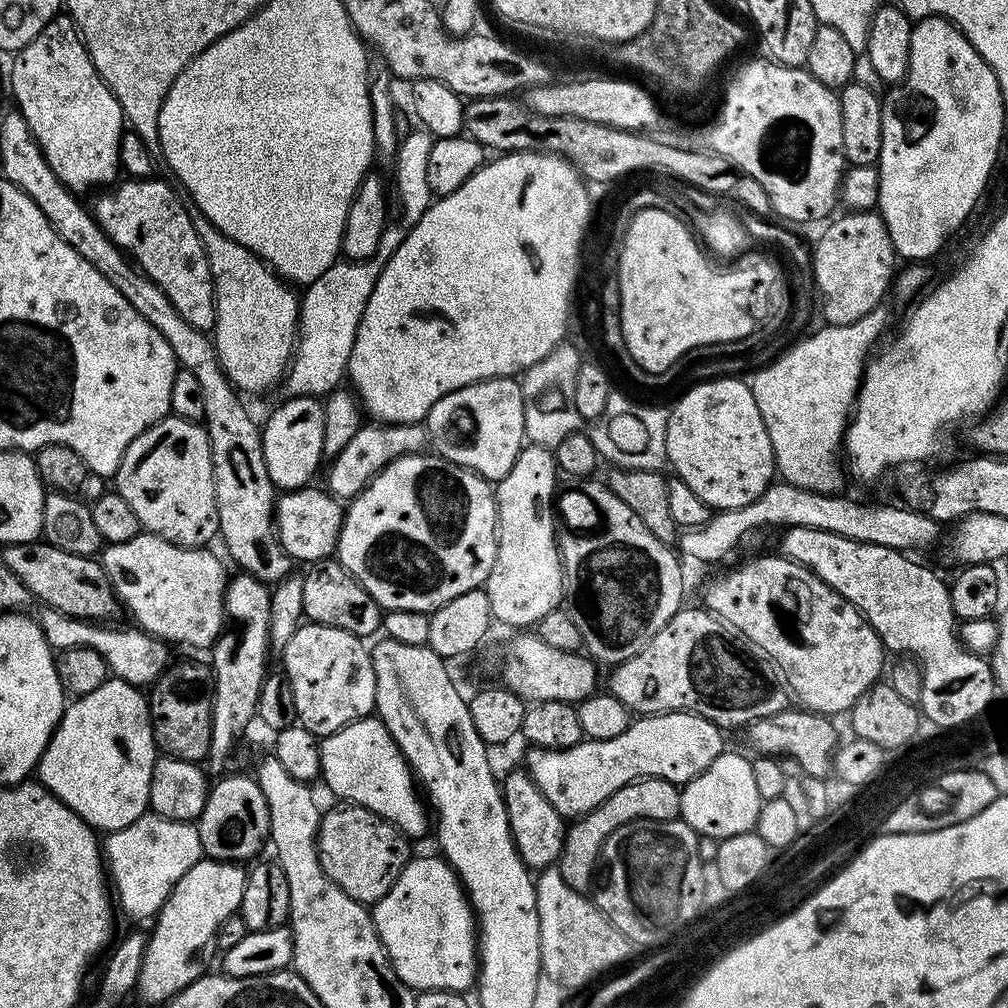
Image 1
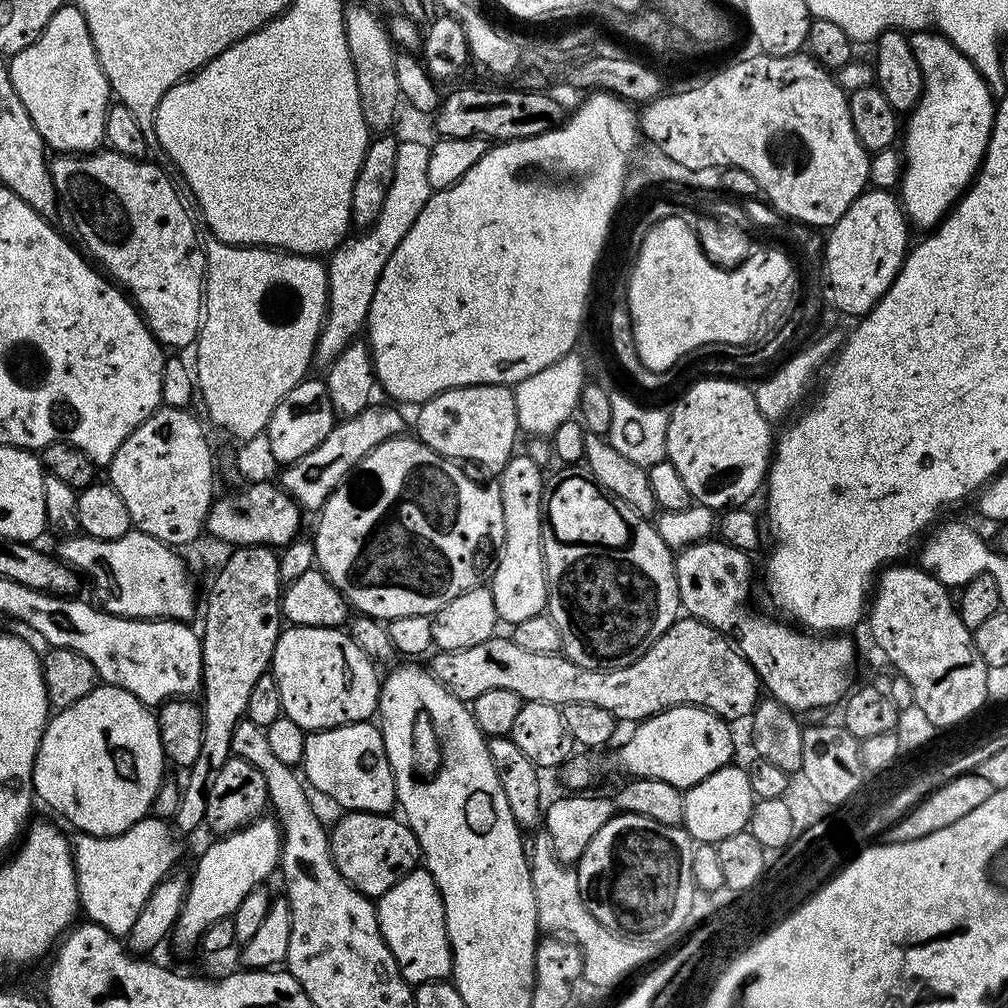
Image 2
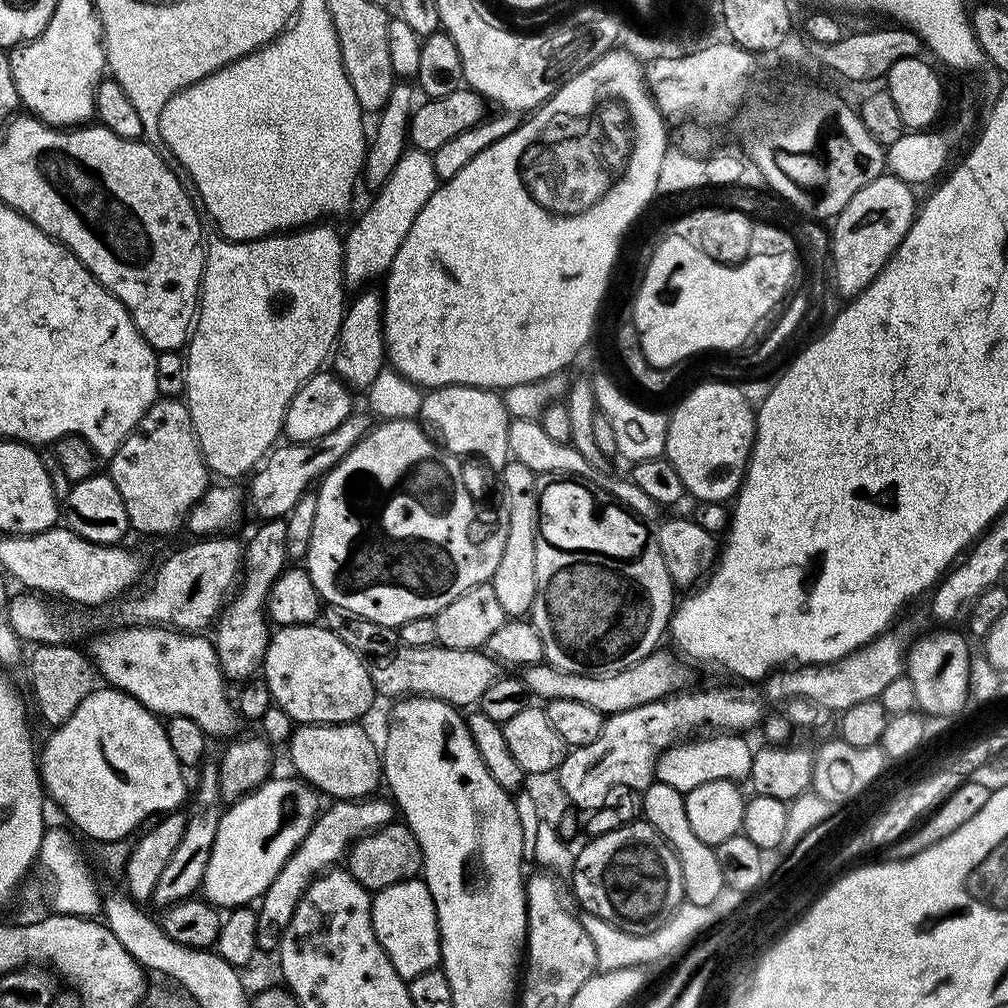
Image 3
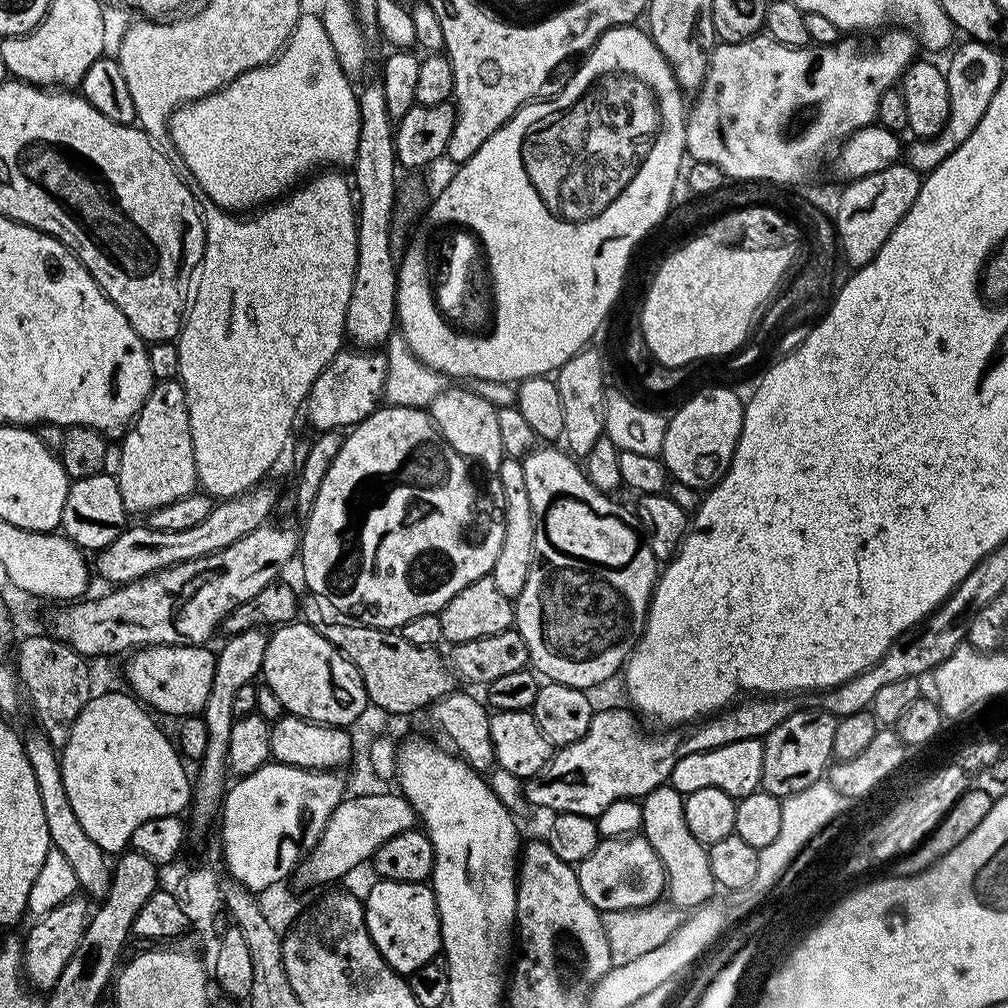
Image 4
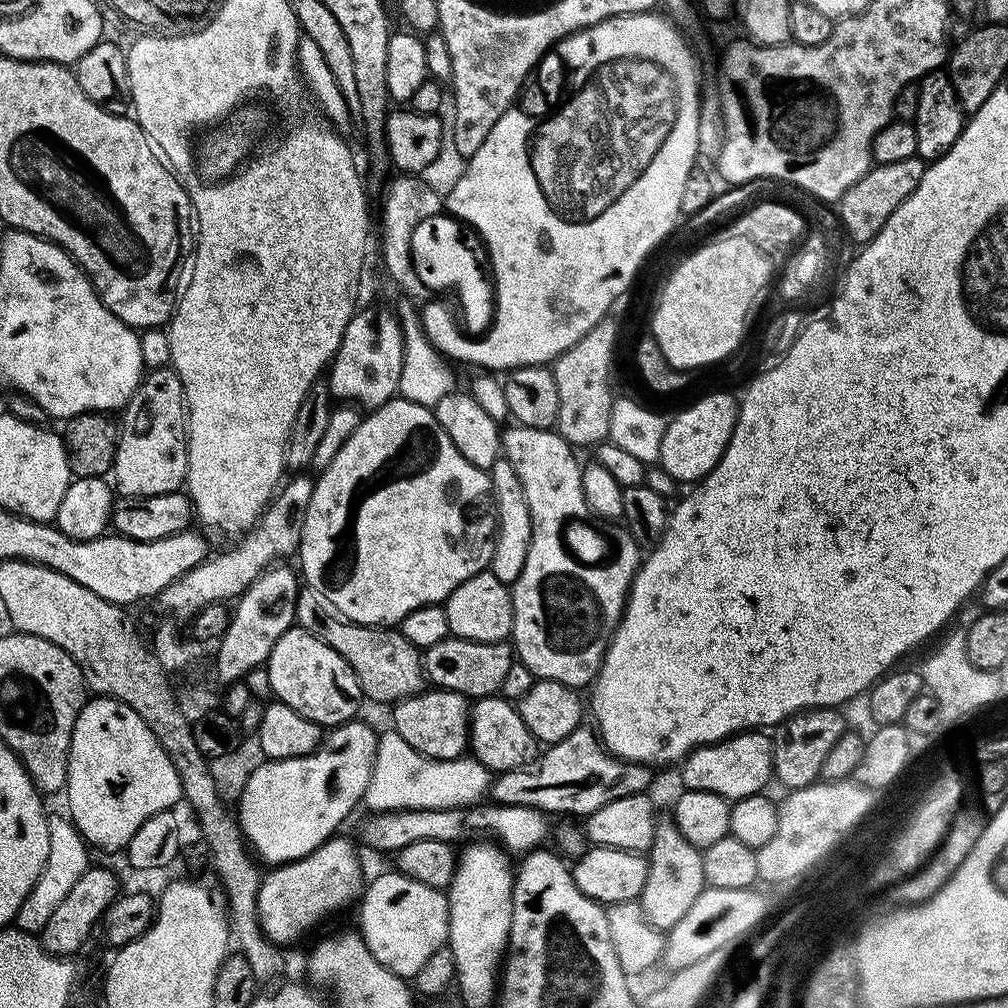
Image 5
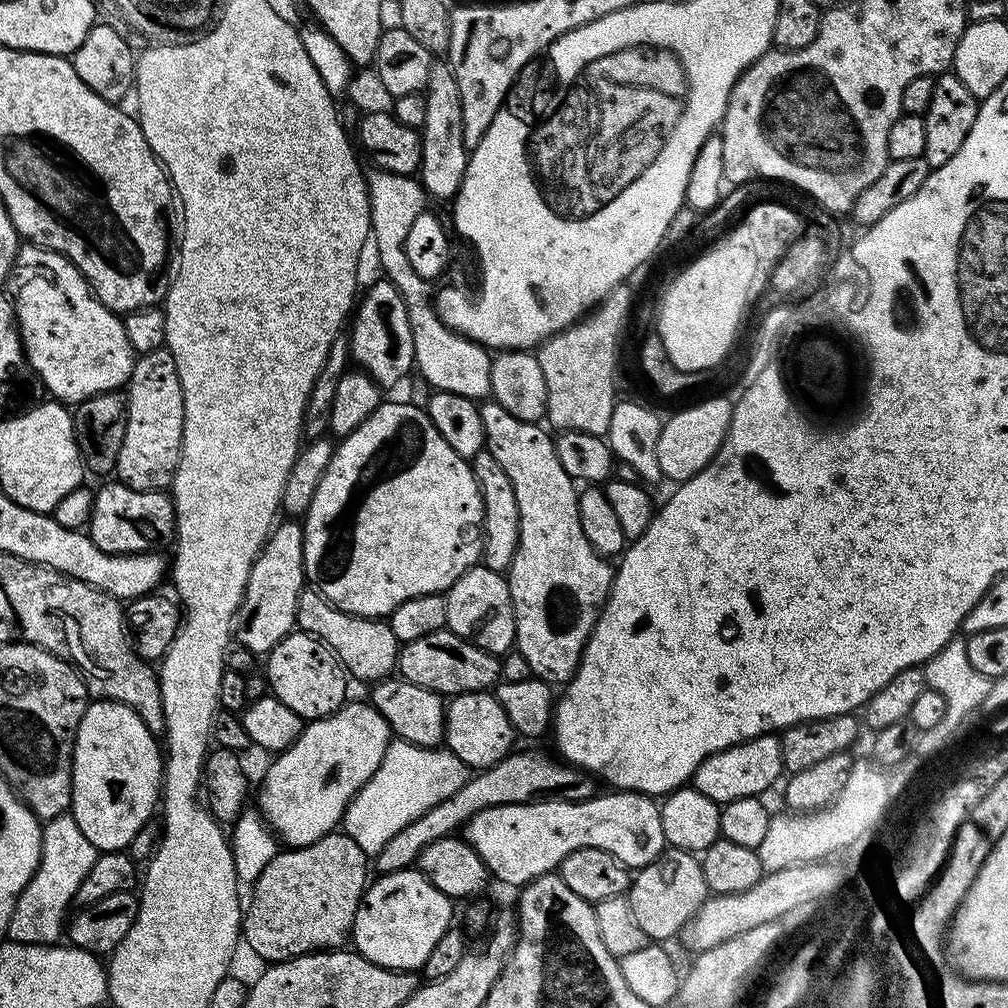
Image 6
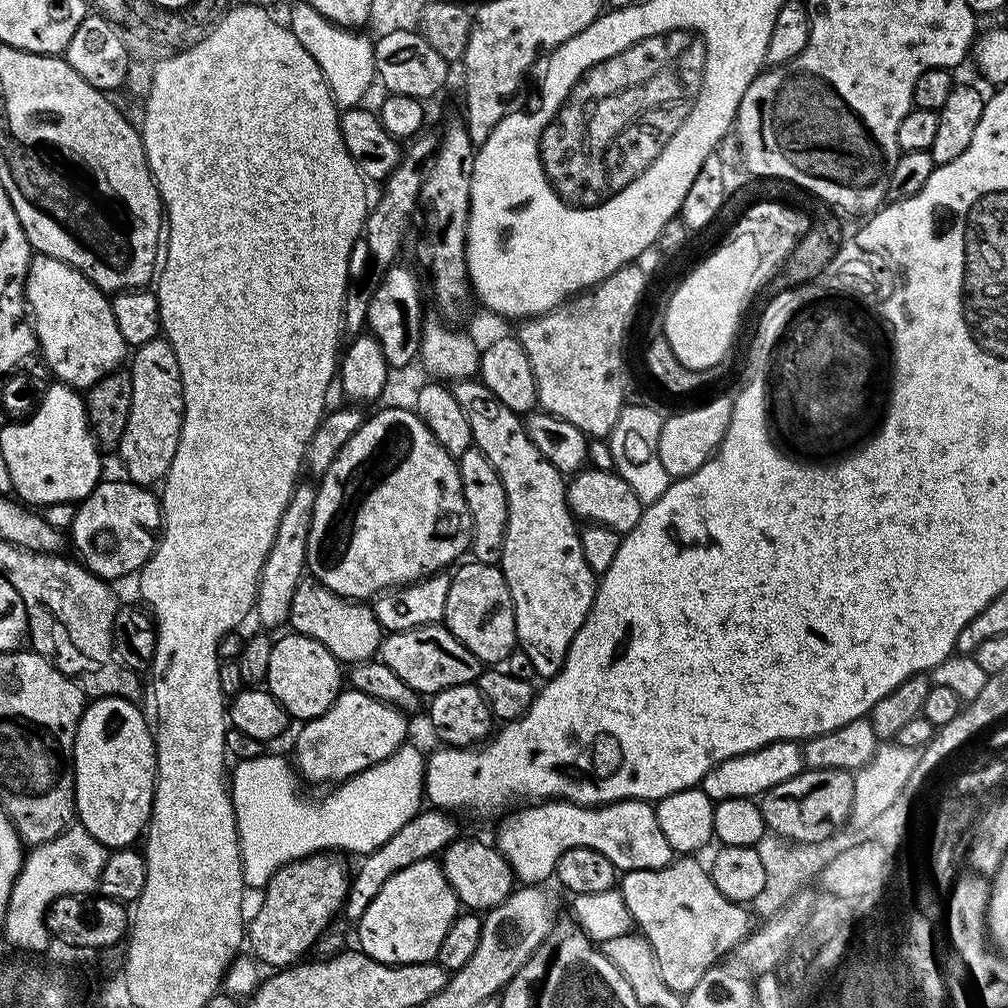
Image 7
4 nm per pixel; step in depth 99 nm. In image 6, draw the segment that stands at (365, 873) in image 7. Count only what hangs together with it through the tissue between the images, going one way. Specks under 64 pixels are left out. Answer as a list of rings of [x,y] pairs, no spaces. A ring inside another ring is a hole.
[[[516,750],[502,762],[477,771],[464,783],[462,790],[458,790],[458,794],[438,802],[438,806],[430,806],[430,810],[426,810],[422,818],[414,818],[410,826],[402,826],[402,830],[398,830],[398,834],[394,834],[394,838],[390,838],[390,842],[386,842],[386,846],[382,846],[382,850],[374,858],[375,871],[383,874],[412,868],[430,842],[438,842],[438,838],[453,835],[457,830],[463,829],[468,820],[474,818],[474,814],[490,806],[532,804],[535,800],[588,800],[597,795],[597,781],[589,773],[552,756],[547,756],[544,752]]]

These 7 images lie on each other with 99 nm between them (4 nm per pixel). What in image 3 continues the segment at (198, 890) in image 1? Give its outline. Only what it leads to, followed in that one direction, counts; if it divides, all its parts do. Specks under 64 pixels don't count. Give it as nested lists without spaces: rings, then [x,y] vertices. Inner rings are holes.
[[[269,778],[223,809],[202,885],[203,895],[212,896],[208,898],[217,909],[233,910],[259,901],[320,815],[322,803],[316,789],[299,778],[291,779]]]

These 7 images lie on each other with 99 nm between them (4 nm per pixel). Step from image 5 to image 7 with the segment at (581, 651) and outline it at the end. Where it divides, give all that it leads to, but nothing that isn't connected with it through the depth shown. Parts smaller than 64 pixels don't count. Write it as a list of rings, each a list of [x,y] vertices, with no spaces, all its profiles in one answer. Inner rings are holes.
[[[457,380],[451,389],[454,398],[458,398],[458,406],[462,406],[466,419],[470,421],[473,445],[490,458],[490,466],[498,470],[498,478],[502,478],[502,486],[506,490],[508,521],[498,567],[506,578],[506,586],[510,586],[510,598],[514,602],[517,645],[526,650],[527,656],[533,660],[537,677],[551,678],[564,667],[570,642],[574,642],[574,634],[578,634],[590,614],[598,583],[597,573],[586,566],[586,554],[582,554],[578,520],[568,506],[565,477],[553,464],[546,462],[546,458],[542,458],[542,450],[530,442],[523,419],[503,402],[498,402],[483,380]]]

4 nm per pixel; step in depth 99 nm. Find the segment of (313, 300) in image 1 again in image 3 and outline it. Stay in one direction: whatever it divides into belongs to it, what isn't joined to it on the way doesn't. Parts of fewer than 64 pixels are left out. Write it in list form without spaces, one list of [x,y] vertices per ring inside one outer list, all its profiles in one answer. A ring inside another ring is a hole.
[[[408,149],[404,152],[390,178],[375,195],[376,200],[360,220],[344,236],[343,272],[345,285],[352,290],[361,289],[370,279],[385,275],[391,268],[395,254],[409,236],[419,211],[439,188],[440,181],[434,170],[431,153]]]

